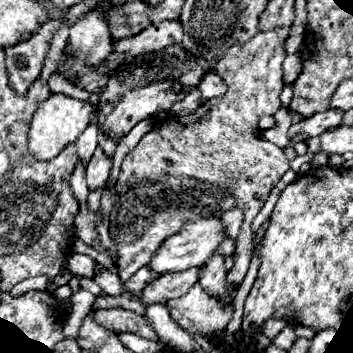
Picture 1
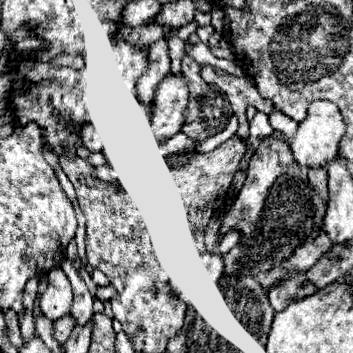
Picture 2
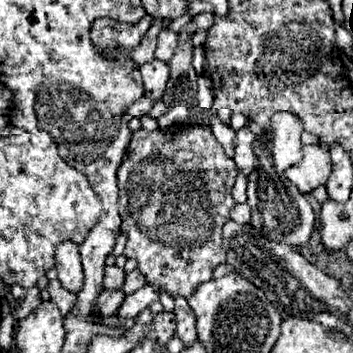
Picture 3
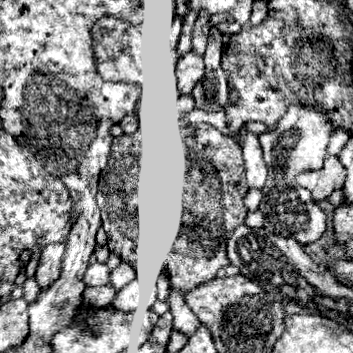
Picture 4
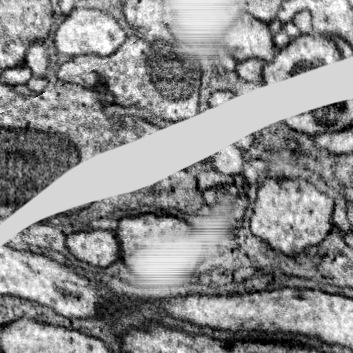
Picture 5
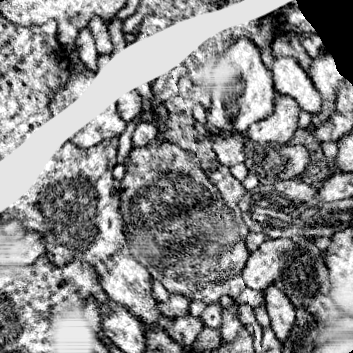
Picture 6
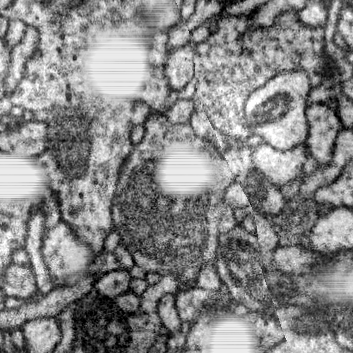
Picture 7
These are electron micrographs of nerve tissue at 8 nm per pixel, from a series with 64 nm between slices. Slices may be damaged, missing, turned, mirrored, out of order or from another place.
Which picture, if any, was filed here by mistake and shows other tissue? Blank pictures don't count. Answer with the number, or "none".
5

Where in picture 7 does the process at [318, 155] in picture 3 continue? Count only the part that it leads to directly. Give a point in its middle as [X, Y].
[281, 167]

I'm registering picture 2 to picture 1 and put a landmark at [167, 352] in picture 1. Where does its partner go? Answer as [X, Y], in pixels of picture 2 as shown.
[112, 22]

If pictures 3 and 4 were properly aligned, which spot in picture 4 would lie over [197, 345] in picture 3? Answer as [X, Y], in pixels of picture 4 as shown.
[200, 343]

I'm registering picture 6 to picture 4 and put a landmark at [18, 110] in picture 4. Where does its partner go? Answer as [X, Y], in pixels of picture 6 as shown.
[40, 225]

